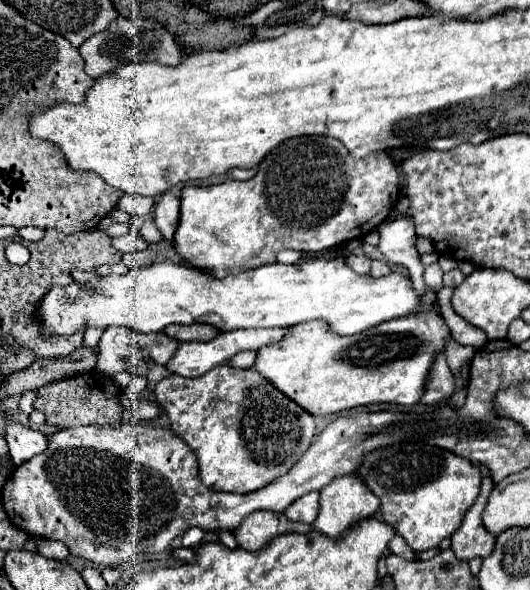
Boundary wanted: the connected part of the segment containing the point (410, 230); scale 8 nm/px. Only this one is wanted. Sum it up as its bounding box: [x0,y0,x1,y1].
[378,218,426,296]

